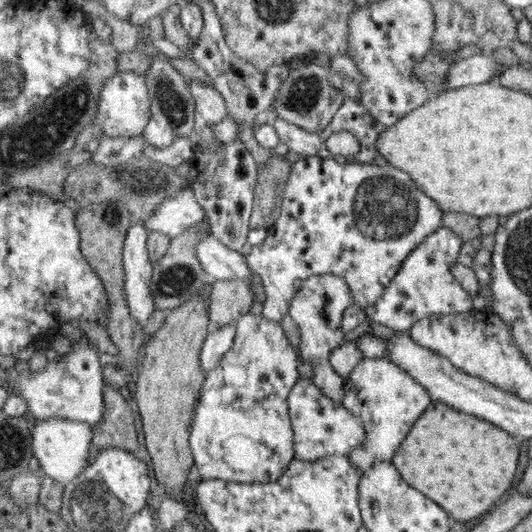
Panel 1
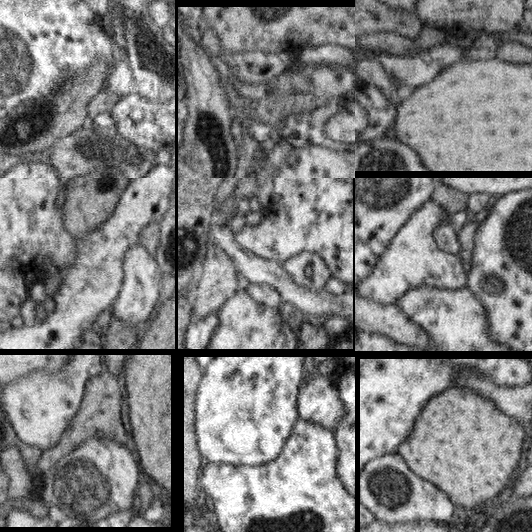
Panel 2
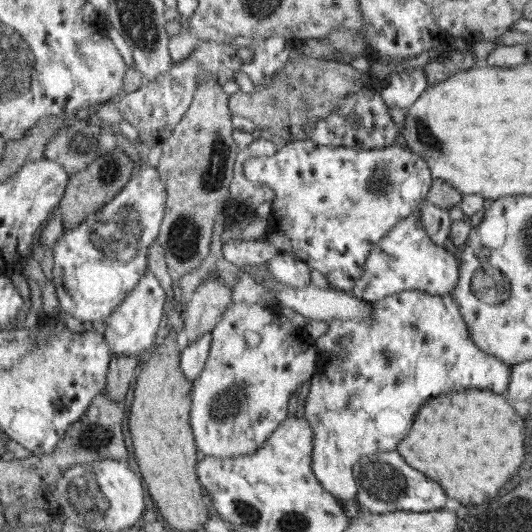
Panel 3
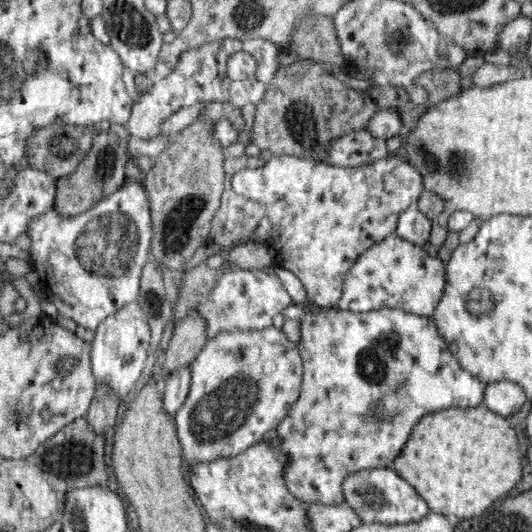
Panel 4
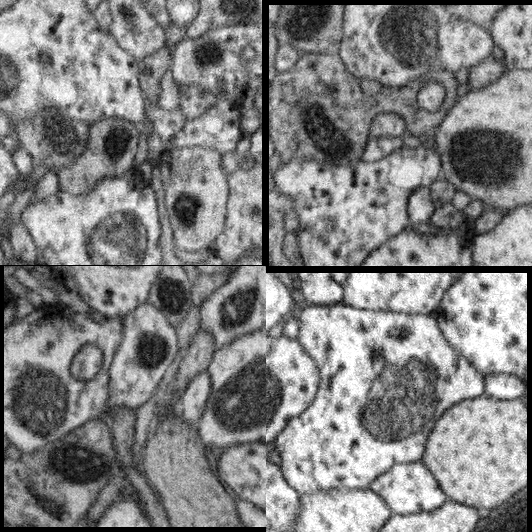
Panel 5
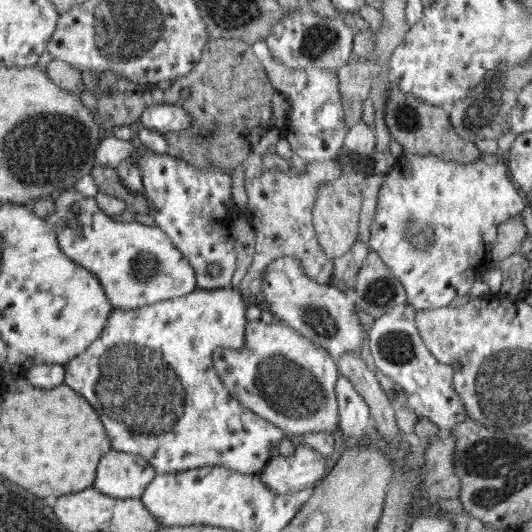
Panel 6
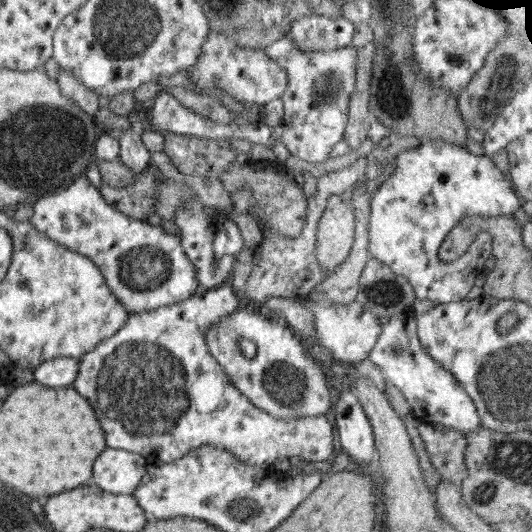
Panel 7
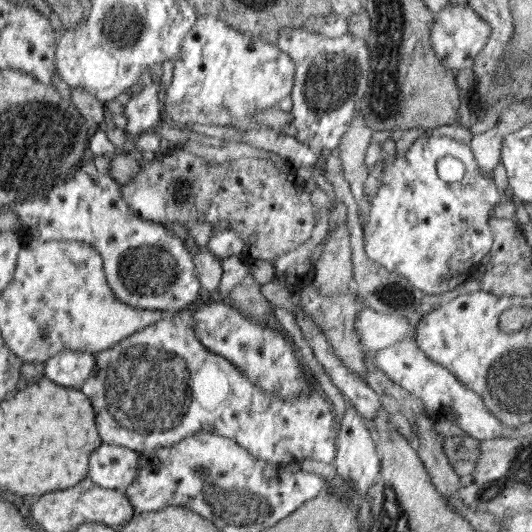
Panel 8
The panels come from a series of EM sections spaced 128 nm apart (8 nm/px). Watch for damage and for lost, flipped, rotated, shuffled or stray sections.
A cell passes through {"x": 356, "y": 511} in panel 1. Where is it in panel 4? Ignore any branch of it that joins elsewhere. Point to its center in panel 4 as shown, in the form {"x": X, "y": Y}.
{"x": 248, "y": 494}

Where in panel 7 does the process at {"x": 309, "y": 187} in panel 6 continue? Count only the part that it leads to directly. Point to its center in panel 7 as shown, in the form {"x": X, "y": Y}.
{"x": 286, "y": 268}

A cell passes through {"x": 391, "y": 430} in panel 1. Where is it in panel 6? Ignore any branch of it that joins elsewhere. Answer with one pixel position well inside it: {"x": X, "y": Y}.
{"x": 213, "y": 430}

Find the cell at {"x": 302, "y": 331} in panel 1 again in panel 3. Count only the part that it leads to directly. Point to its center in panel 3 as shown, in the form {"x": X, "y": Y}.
{"x": 289, "y": 270}

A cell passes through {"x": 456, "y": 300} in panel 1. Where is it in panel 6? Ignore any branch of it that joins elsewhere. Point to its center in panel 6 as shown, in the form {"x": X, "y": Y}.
{"x": 136, "y": 265}

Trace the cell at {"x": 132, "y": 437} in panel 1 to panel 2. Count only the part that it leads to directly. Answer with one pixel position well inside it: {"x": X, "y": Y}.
{"x": 99, "y": 418}

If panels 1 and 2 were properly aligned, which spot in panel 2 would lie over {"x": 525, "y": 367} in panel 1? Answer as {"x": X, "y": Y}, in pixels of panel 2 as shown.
{"x": 521, "y": 345}

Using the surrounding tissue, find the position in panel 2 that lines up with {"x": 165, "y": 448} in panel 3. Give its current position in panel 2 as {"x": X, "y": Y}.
{"x": 158, "y": 443}

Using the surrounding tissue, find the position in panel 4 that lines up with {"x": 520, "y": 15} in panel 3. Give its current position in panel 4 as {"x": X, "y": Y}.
{"x": 515, "y": 33}

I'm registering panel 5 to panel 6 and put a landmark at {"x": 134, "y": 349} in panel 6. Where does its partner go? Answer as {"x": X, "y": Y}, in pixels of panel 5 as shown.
{"x": 402, "y": 360}

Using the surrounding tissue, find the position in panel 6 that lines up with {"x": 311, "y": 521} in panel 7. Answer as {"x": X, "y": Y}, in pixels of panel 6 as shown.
{"x": 311, "y": 521}

